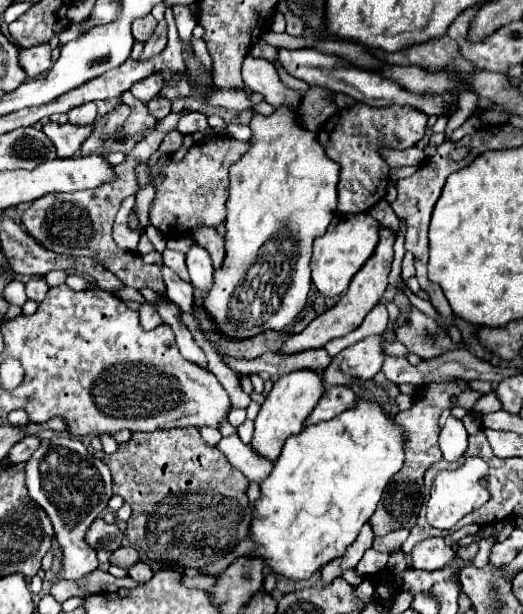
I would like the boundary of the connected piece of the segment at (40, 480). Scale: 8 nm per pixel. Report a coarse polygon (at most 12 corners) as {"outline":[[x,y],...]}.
{"outline":[[61,438],[29,458],[53,522],[61,578],[99,567],[85,530],[113,496],[109,466]]}

